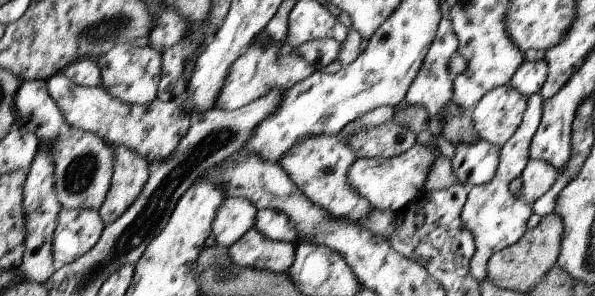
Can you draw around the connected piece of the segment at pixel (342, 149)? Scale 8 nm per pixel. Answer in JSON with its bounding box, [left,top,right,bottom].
[278,135,373,223]

